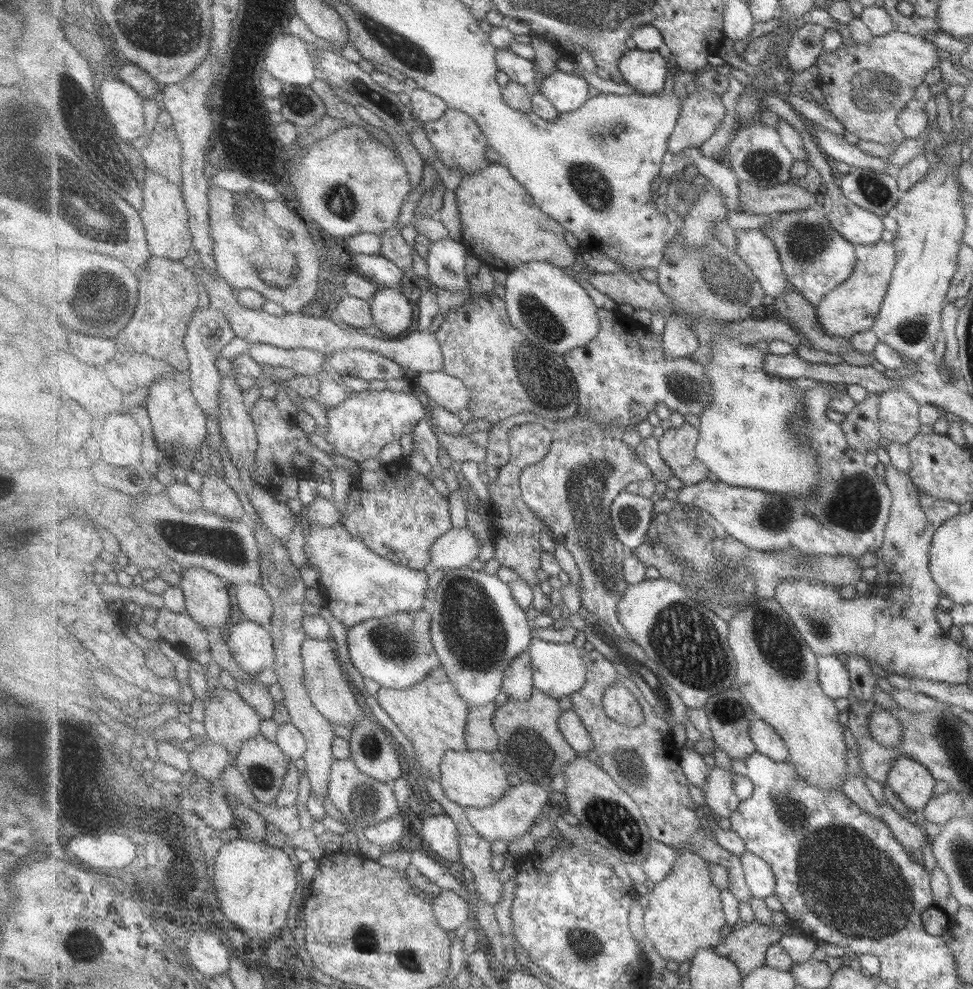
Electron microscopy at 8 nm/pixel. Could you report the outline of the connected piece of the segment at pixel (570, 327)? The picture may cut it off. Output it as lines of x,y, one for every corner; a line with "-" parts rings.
535,260
508,272
504,300
515,328
531,343
559,355
587,347
602,328
598,308
587,290
558,265
549,262

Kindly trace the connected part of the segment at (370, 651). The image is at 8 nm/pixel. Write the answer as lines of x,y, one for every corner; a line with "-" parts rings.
428,608
355,624
347,629
346,644
355,669
361,676
376,681
381,688
407,689
420,683
434,668
441,667
432,643

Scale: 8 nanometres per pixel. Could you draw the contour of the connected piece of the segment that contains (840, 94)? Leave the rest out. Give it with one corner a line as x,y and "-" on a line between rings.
891,31
867,44
853,41
835,52
824,50
815,65
819,68
817,81
829,114
860,140
899,146
906,137
898,124
899,114
915,98
915,90
924,83
926,74
941,62
937,46
929,40

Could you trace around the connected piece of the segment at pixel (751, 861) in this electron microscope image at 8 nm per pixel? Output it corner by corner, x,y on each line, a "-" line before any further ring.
745,852
740,858
746,883
751,889
752,895
763,900
773,895
778,882
772,867
761,857
755,856
751,852

